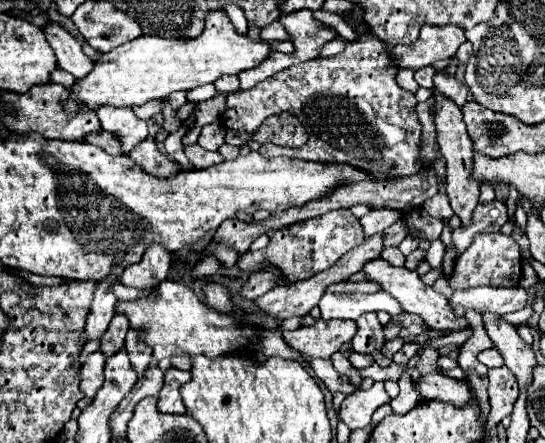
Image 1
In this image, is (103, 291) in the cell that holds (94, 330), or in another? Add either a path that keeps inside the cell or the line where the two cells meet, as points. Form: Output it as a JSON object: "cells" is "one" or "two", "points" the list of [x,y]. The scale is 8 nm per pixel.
{"cells":"one","points":[[97,310]]}

